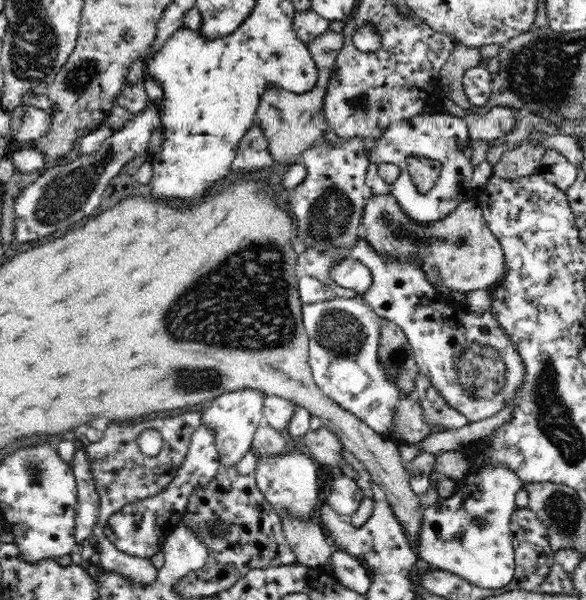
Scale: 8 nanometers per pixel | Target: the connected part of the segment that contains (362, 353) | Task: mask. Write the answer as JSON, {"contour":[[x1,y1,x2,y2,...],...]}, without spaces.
{"contour":[[358,296,302,304,302,320,308,335,308,362,317,387,341,408,387,437,402,395,377,359,380,317]]}

